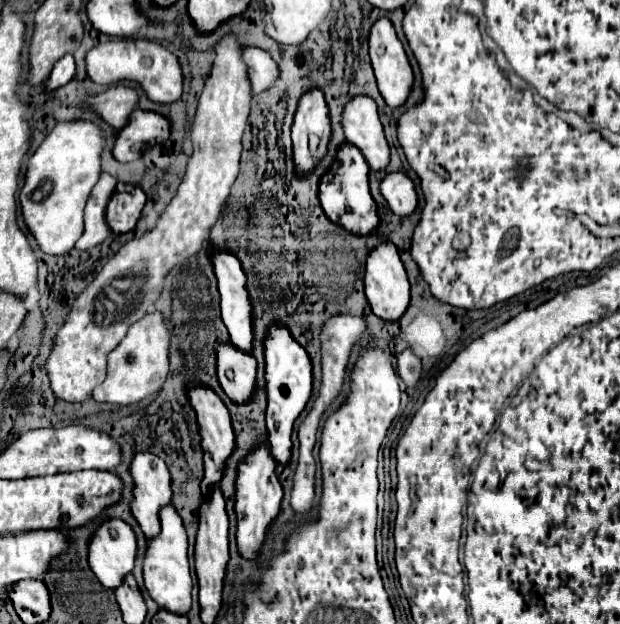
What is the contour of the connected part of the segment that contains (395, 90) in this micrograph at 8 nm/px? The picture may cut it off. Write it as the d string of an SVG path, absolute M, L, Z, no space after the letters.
M380 17L372 25L370 37L368 37L368 53L370 53L370 61L372 61L372 69L374 69L374 75L376 75L378 89L382 93L386 105L388 107L400 107L408 99L414 75L412 75L412 67L408 63L406 51L404 51L402 43L398 41L396 31L394 31L394 27L392 27L388 17Z

